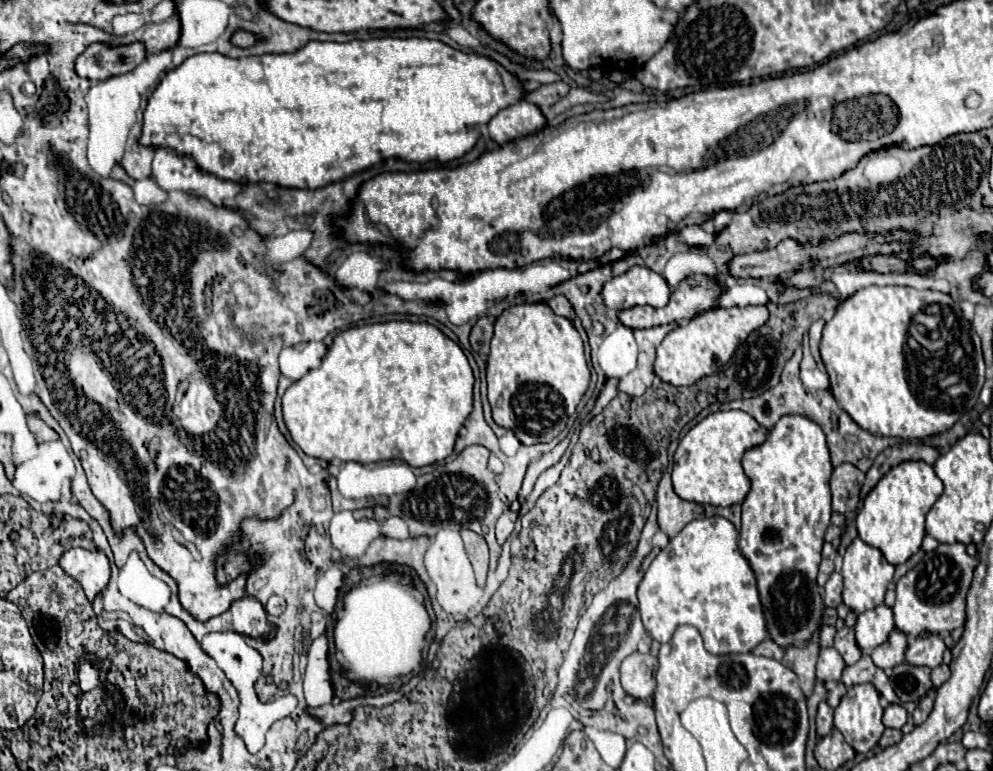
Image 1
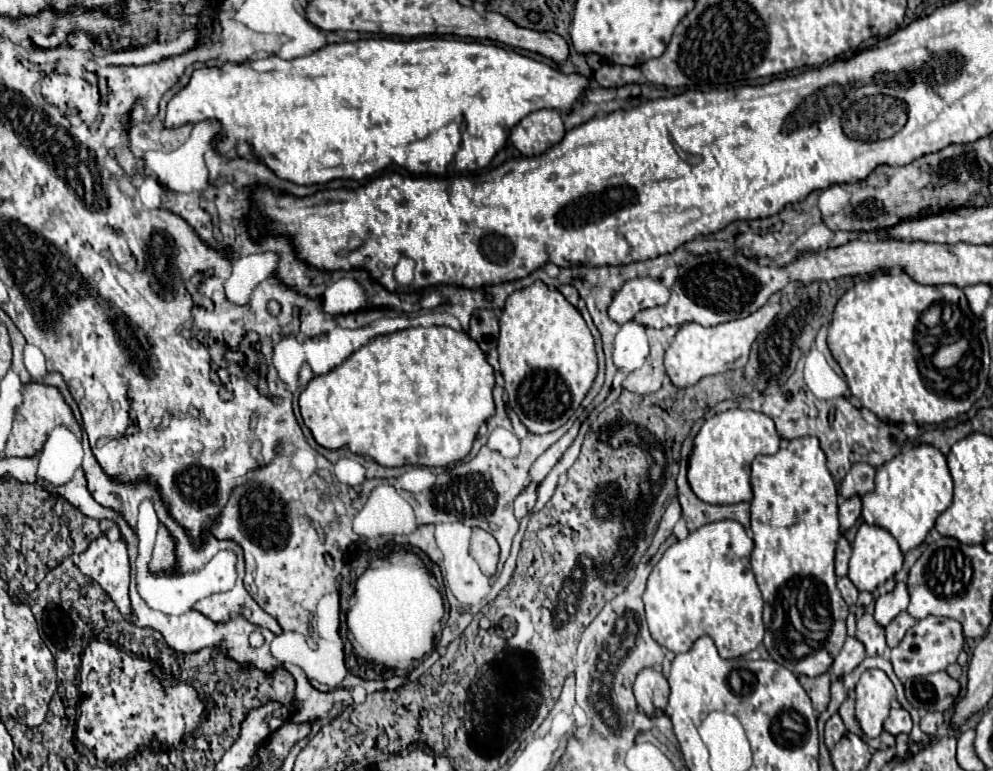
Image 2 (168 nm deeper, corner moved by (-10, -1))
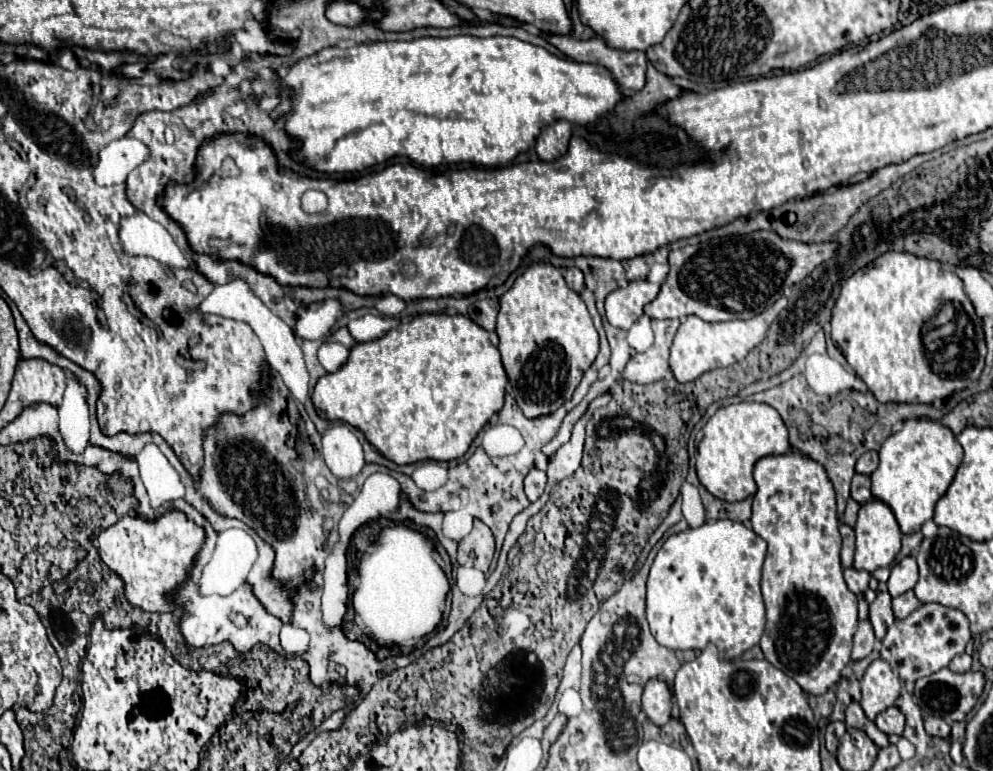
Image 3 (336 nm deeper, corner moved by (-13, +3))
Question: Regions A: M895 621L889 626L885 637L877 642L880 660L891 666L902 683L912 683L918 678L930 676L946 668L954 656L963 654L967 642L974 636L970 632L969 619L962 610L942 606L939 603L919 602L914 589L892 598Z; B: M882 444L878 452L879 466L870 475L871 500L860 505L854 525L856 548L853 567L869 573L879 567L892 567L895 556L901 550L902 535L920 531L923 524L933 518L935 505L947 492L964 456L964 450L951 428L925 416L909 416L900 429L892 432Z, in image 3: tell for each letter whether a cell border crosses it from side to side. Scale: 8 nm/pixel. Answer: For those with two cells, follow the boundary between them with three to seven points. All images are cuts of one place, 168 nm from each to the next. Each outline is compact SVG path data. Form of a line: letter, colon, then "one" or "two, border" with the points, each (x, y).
A: two, border (921, 605), (907, 616), (895, 619)
B: two, border (872, 497), (884, 501), (889, 506), (902, 534)

